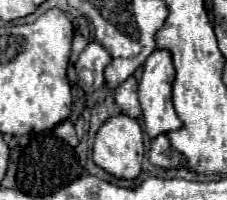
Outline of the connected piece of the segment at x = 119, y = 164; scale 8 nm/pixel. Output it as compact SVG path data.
M128 114L112 116L104 122L104 126L96 134L96 142L94 142L94 148L92 148L92 158L100 168L114 174L116 178L132 180L142 170L142 160L144 160L144 138L142 136L144 136L142 126L138 124L136 118L130 118Z

